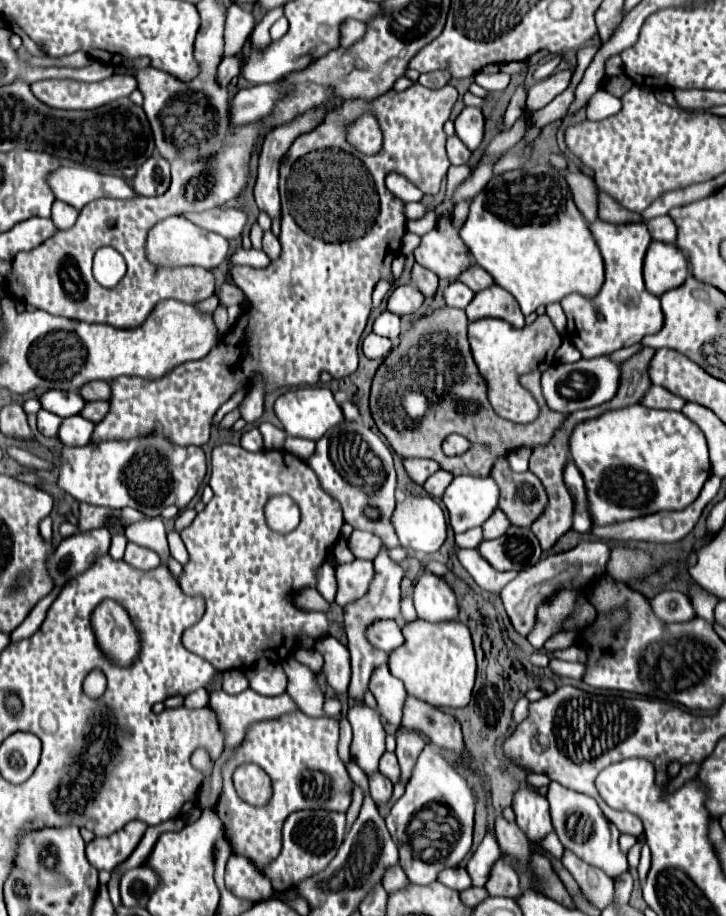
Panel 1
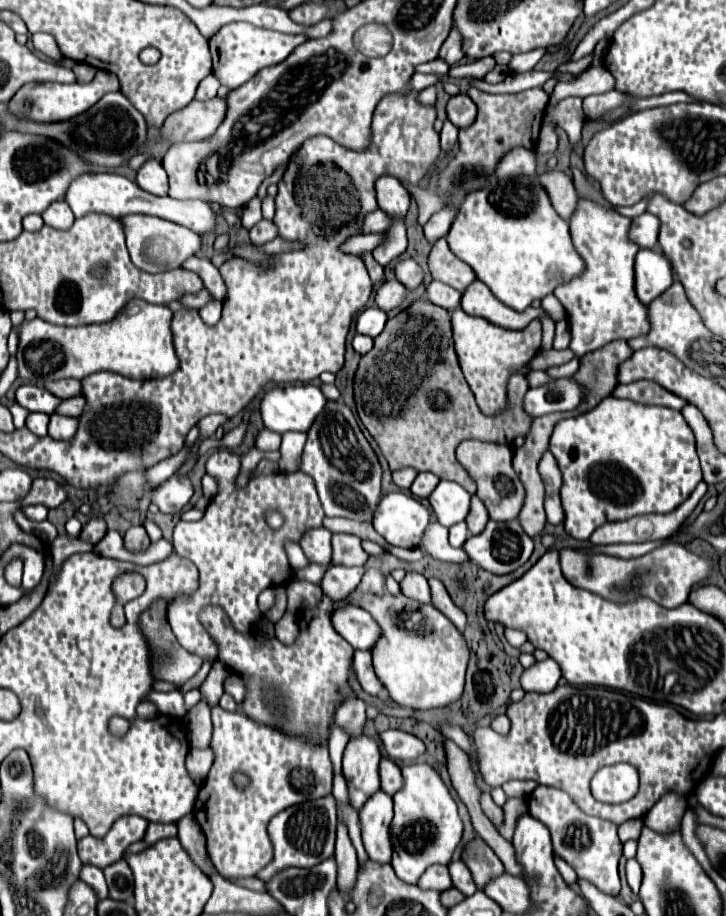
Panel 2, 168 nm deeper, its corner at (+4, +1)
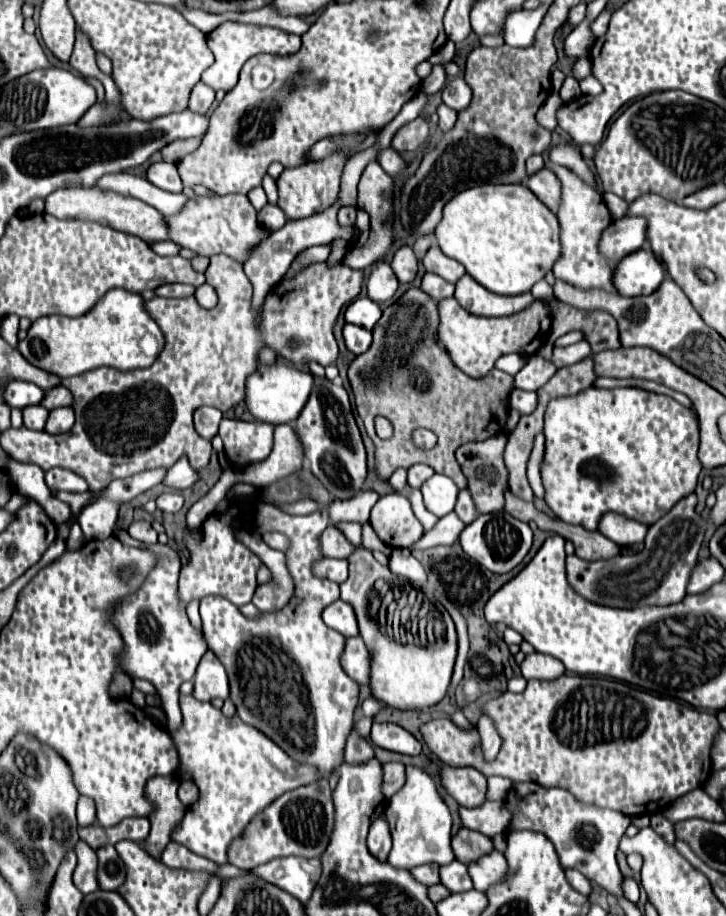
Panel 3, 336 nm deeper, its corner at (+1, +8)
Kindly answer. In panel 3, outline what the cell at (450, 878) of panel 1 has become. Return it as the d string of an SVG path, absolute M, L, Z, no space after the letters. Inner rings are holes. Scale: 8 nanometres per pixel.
M423 864L423 866L417 866L411 870L411 874L423 882L425 886L433 886L433 884L439 884L439 866L437 864Z

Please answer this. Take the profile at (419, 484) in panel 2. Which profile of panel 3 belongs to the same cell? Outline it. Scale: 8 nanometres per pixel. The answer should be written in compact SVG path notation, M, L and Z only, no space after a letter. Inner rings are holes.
M415 464L415 466L409 468L409 486L419 490L423 486L423 482L429 480L433 474L435 474L435 470L431 466L427 466L427 464Z

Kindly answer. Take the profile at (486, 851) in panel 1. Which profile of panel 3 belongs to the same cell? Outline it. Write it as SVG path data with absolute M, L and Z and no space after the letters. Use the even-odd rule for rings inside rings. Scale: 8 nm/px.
M453 860L447 866L441 866L441 882L451 890L451 892L467 892L473 888L471 876L467 872L467 866L461 864L459 860Z

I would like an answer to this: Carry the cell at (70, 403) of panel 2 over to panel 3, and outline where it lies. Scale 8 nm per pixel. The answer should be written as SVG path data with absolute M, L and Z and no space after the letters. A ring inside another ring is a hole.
M55 386L53 390L49 390L41 402L47 410L55 410L59 406L71 406L73 404L73 396L71 390L67 390L65 386Z

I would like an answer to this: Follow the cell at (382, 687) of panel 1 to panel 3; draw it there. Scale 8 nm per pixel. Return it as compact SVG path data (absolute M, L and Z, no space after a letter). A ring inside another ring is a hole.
M347 638L341 662L343 662L343 670L353 680L357 680L359 684L369 684L371 662L369 662L367 646L363 644L363 638Z

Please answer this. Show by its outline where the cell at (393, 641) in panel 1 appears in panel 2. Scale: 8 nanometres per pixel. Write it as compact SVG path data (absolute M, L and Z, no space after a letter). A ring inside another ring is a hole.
M338 607L332 613L332 627L354 649L372 649L372 643L380 637L380 627L358 607Z

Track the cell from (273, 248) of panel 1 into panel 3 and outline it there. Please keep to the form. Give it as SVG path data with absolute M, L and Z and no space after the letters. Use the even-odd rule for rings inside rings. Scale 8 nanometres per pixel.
M267 204L267 206L257 214L257 218L259 218L259 224L261 224L265 230L269 230L269 232L275 232L275 230L283 228L283 224L287 222L283 210L281 210L279 206L273 206L273 204Z

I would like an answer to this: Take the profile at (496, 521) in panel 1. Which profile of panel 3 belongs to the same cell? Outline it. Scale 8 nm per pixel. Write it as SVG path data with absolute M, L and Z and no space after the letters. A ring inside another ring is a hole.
M461 490L461 492L459 492L457 504L455 504L455 514L457 514L465 524L471 524L471 522L479 516L479 512L477 512L477 508L475 508L475 502L473 502L469 490Z

